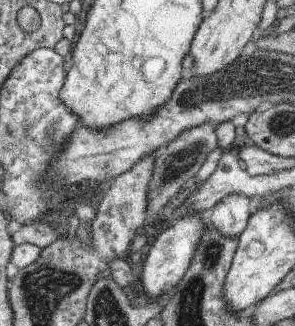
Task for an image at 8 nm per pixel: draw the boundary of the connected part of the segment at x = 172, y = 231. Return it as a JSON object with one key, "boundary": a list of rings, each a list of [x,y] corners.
{"boundary":[[[193,214],[187,218],[179,218],[153,241],[140,276],[141,287],[148,298],[156,300],[177,288],[179,280],[185,276],[187,268],[191,266],[191,260],[201,242],[201,234],[205,230],[207,224],[203,224],[203,216]]]}

